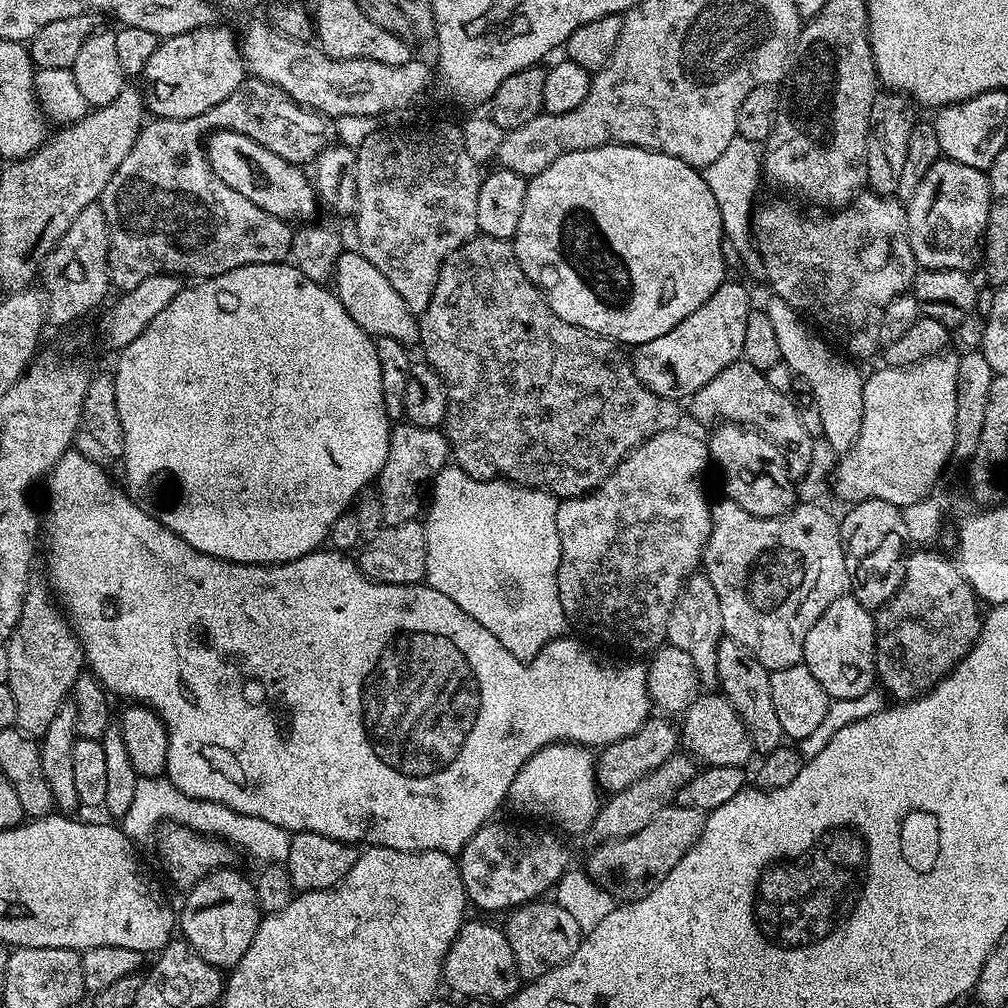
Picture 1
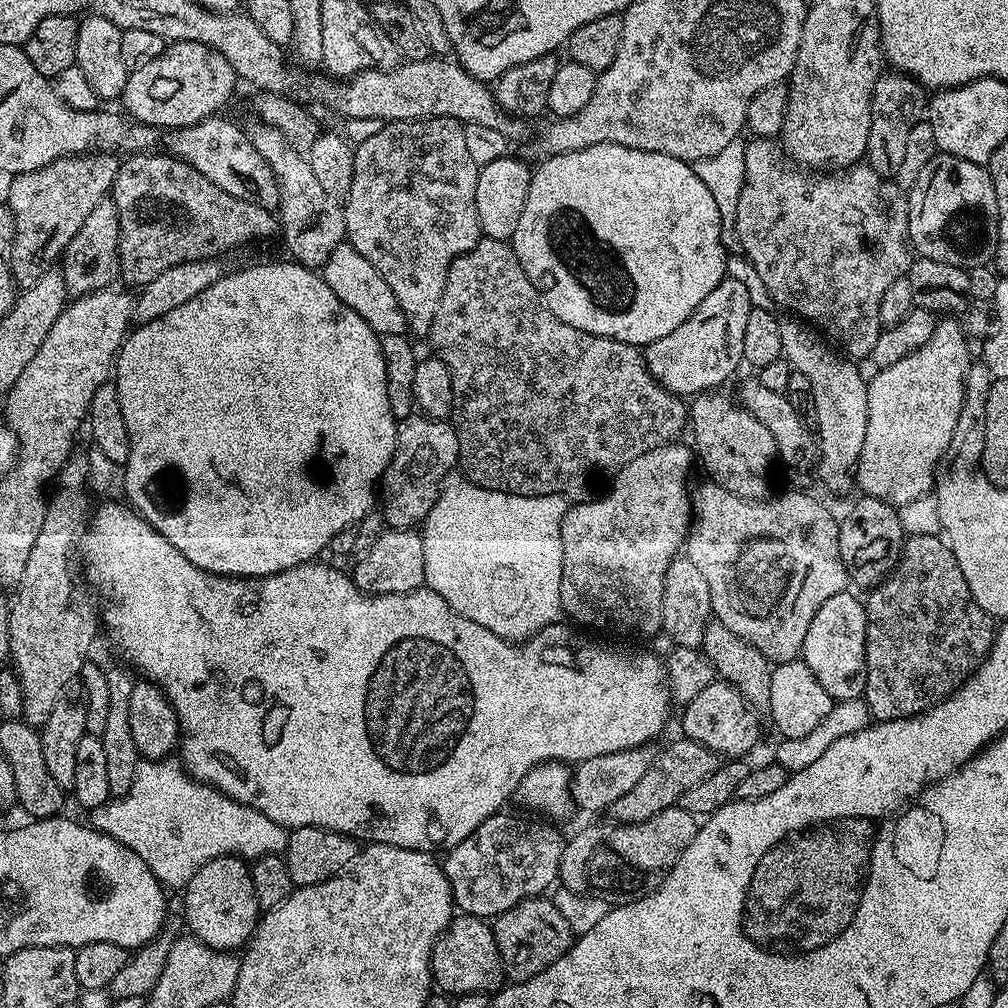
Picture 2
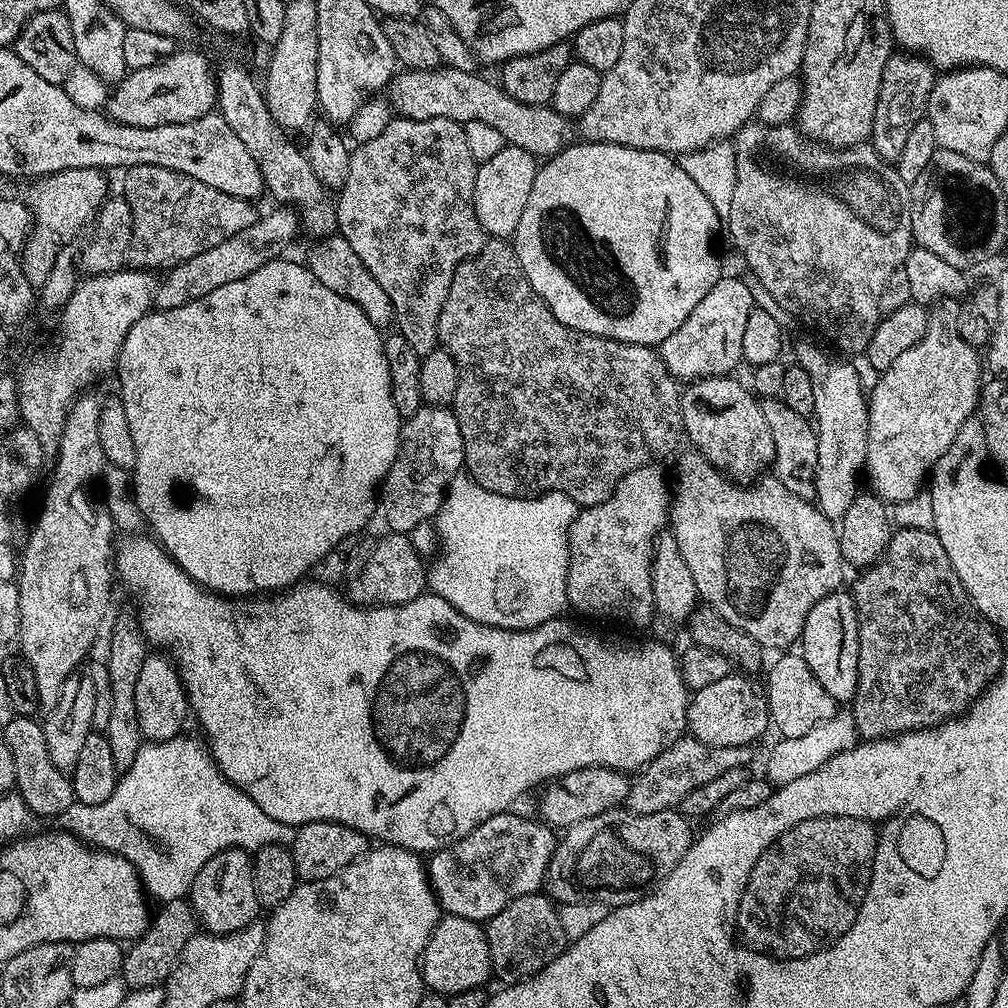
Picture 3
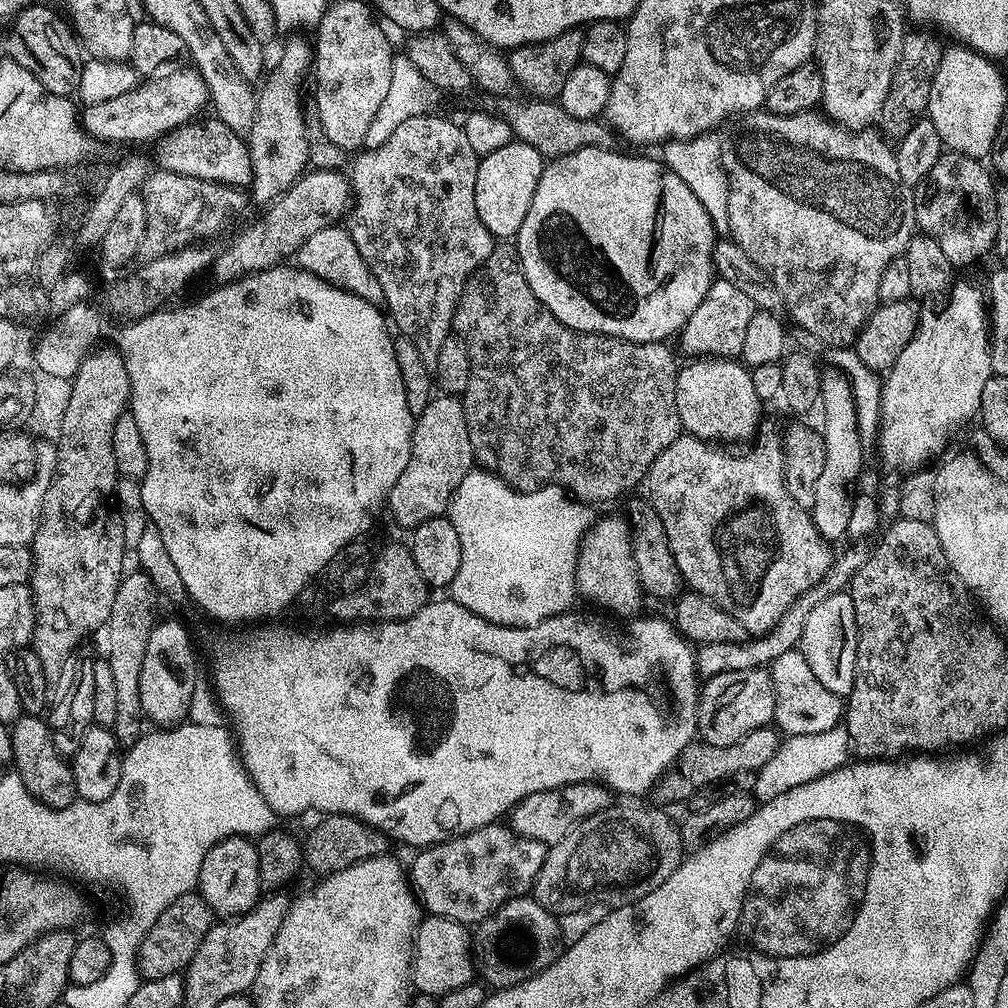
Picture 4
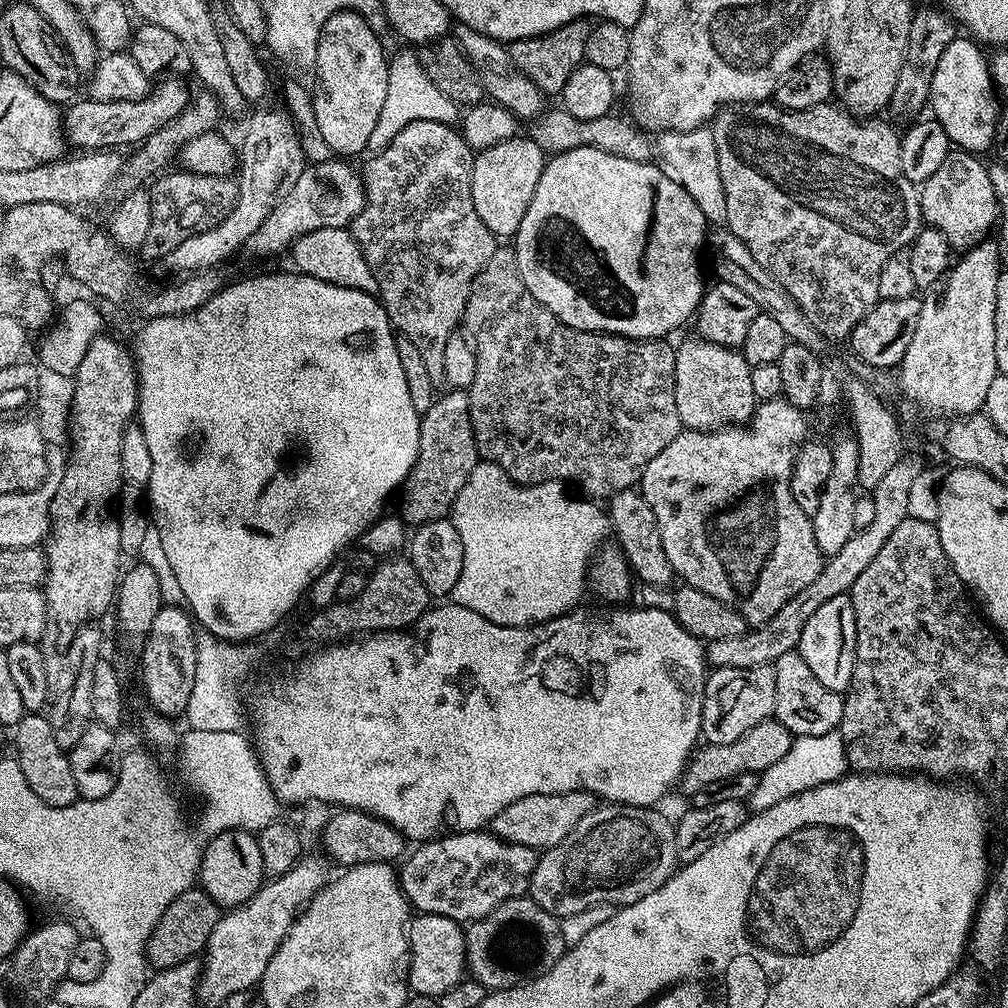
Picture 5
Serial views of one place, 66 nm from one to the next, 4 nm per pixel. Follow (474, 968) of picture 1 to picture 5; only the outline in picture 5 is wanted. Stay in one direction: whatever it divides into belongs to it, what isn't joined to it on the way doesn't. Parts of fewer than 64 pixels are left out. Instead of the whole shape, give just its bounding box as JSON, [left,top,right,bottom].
[408,912,468,998]

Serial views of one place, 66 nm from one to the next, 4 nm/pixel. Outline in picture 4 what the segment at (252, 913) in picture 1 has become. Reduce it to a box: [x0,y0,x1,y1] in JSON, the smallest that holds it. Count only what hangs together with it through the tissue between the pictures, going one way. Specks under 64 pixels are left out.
[198,836,262,918]

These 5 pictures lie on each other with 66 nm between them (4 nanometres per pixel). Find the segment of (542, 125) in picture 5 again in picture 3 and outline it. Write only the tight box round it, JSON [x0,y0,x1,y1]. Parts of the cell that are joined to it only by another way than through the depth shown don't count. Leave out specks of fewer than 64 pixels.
[390,66,574,158]

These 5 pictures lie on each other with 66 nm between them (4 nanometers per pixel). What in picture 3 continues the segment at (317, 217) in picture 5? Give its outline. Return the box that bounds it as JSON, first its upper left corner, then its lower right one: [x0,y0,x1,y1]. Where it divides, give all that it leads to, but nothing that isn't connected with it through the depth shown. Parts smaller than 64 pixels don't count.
[155,206,302,310]

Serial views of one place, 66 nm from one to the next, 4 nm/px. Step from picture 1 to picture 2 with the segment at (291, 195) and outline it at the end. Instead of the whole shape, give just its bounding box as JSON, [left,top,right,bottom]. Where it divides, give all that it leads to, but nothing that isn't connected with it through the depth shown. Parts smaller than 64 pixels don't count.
[167,115,280,210]

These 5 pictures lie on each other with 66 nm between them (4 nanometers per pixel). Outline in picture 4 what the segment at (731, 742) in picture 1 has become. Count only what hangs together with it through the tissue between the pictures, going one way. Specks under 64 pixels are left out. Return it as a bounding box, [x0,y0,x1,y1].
[696,667,774,746]

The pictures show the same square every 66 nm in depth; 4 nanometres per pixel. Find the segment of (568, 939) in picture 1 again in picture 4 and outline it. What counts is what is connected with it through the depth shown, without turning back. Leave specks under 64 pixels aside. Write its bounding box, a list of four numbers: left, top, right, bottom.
[474,896,561,989]

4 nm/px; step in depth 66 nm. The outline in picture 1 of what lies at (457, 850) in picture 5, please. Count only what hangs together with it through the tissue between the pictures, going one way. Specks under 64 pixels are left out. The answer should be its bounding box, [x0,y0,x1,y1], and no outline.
[458,824,569,913]

